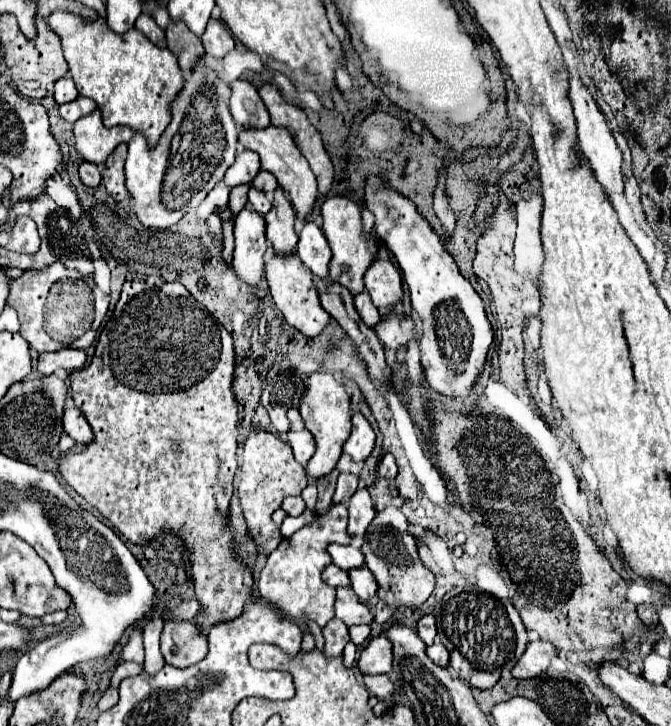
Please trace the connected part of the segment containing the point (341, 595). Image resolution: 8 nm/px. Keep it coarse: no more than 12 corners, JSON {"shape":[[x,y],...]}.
{"shape":[[339,587],[335,617],[347,627],[373,615],[351,589]]}

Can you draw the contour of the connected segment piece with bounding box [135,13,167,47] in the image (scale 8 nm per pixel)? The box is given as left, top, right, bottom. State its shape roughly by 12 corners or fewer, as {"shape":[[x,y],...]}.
{"shape":[[141,13],[135,29],[157,47],[167,47],[165,31],[149,13]]}

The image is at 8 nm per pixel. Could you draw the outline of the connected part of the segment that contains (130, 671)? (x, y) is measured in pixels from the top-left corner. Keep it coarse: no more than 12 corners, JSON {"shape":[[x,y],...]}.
{"shape":[[137,663],[117,665],[111,687],[119,687],[119,683],[129,677],[141,673],[141,665]]}

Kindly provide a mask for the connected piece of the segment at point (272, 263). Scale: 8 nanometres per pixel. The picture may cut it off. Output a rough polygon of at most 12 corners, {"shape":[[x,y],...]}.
{"shape":[[295,255],[265,263],[273,301],[307,337],[327,327],[313,275]]}

